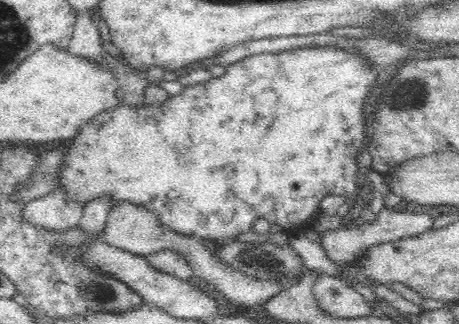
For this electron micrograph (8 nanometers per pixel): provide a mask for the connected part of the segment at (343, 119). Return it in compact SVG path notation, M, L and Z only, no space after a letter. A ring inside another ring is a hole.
M318 46L318 48L294 48L278 54L270 52L247 56L241 61L228 65L220 77L212 77L208 81L184 86L179 95L170 95L164 104L151 106L143 102L142 107L127 106L122 103L116 109L100 114L90 124L82 126L78 136L69 139L69 151L60 166L60 182L58 187L64 187L66 197L70 201L88 201L108 195L112 204L126 200L140 205L158 215L158 221L164 227L182 233L200 242L221 243L232 240L238 234L250 233L254 220L266 218L270 223L278 224L281 230L288 232L293 228L303 229L310 224L314 216L319 214L320 202L326 196L344 196L348 199L358 199L365 189L363 178L358 175L358 154L365 150L368 143L366 122L364 122L364 104L370 96L370 90L376 82L376 74L372 63L356 50L343 50L336 46Z

